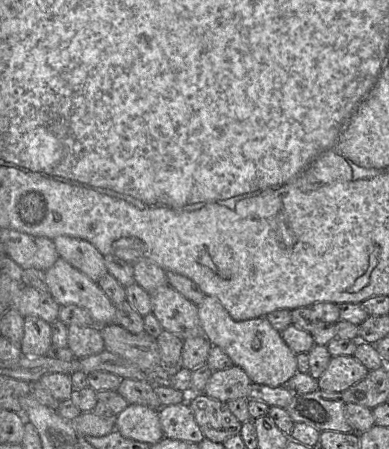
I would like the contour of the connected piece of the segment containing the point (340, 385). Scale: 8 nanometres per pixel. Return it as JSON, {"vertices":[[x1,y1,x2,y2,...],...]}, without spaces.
{"vertices":[[353,355,334,356,318,378,319,390,342,393,366,377,369,370]]}

